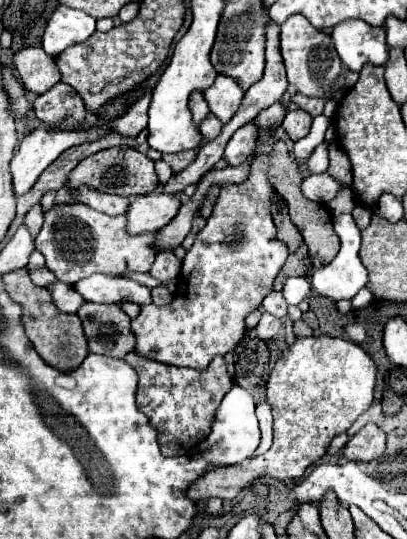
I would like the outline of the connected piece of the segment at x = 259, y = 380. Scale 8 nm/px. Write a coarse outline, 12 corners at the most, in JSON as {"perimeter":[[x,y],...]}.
{"perimeter":[[259,338],[233,350],[235,382],[265,398],[269,350]]}

